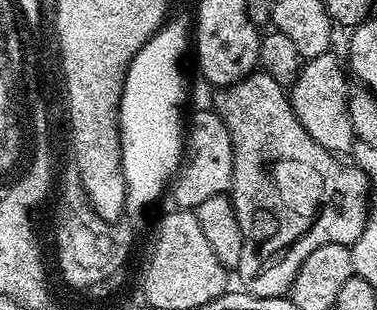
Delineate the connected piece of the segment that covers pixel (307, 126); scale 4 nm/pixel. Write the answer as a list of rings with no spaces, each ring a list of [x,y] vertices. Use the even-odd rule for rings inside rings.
[[[334,53],[305,60],[302,72],[296,77],[294,86],[289,88],[290,104],[304,129],[325,151],[343,153],[356,143],[352,117],[350,116],[350,99],[352,89],[346,85],[347,72],[338,64]]]

